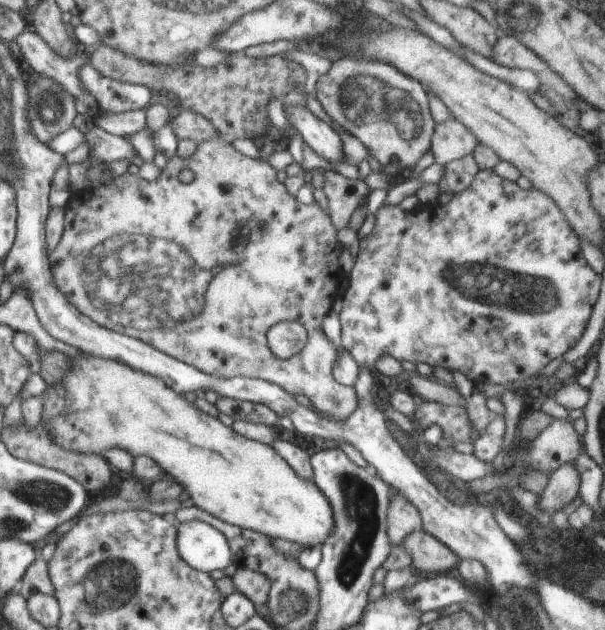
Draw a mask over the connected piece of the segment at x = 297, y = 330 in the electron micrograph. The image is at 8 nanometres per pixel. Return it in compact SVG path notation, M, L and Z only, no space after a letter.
M282 320L267 330L268 349L280 359L288 359L304 349L307 331L298 322Z

